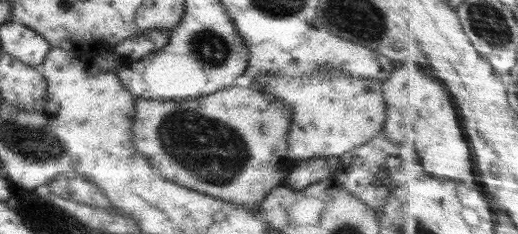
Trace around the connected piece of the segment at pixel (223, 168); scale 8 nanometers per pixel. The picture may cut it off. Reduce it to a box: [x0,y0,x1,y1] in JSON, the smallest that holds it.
[131,83,293,212]

